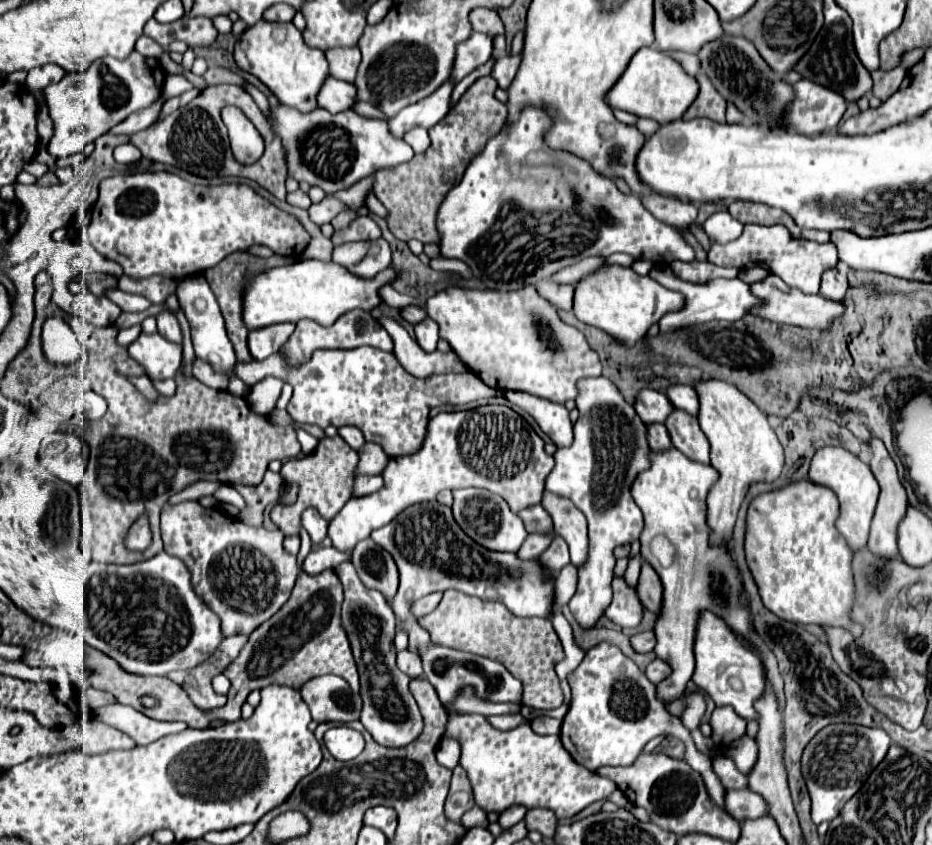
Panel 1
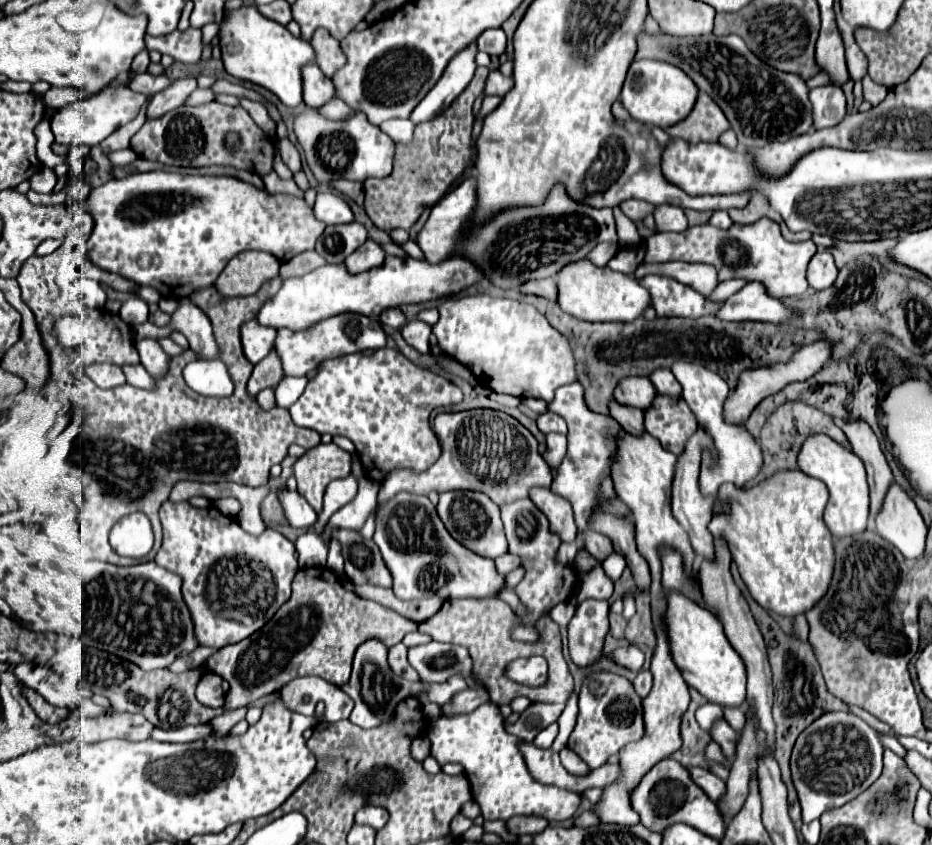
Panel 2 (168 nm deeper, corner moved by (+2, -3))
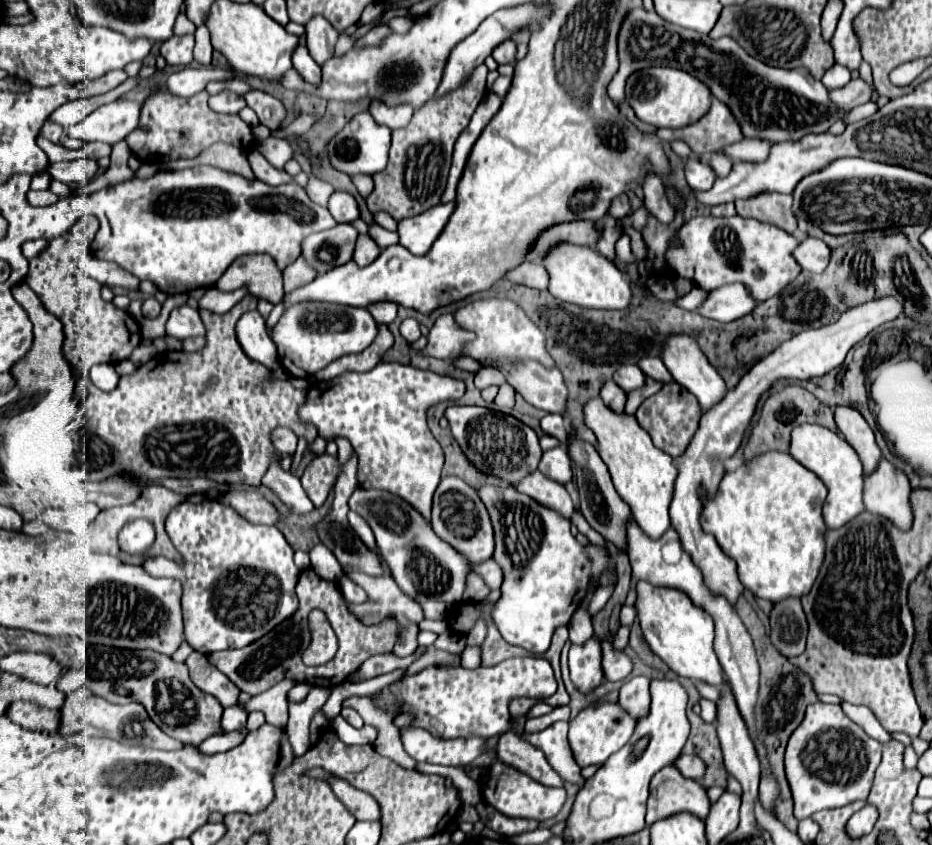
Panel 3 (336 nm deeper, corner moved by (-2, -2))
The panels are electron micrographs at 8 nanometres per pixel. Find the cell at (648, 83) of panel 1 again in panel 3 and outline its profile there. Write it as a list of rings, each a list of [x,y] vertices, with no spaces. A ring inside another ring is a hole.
[[[650,66],[630,74],[626,80],[626,102],[632,106],[636,116],[656,128],[684,128],[700,120],[710,108],[710,90],[700,80],[692,78],[684,70]]]

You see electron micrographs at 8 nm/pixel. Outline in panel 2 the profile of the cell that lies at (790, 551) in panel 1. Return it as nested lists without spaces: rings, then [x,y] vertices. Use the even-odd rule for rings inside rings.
[[[788,469],[788,471],[776,471],[772,477],[750,489],[724,483],[718,489],[718,497],[722,503],[726,499],[730,509],[716,513],[708,529],[714,539],[726,541],[732,559],[738,567],[738,573],[746,583],[752,599],[760,607],[786,617],[806,613],[808,607],[814,607],[828,589],[828,583],[832,579],[832,563],[834,563],[834,551],[832,551],[834,539],[822,519],[824,507],[828,503],[826,485],[820,479],[802,473],[800,469]]]

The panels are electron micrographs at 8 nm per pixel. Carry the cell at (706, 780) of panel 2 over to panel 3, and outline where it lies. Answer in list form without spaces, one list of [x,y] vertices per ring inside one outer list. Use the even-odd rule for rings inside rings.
[[[680,754],[674,764],[676,764],[676,768],[678,768],[686,778],[690,778],[690,780],[700,780],[700,778],[704,778],[706,766],[704,766],[702,758]]]

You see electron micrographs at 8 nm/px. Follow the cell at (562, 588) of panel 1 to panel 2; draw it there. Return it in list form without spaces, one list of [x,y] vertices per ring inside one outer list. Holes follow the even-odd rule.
[[[564,601],[564,603],[560,603],[556,609],[552,609],[552,611],[550,611],[550,617],[552,617],[560,627],[566,627],[566,625],[570,623],[570,619],[572,619],[574,611],[576,611],[576,605],[574,605],[574,603]]]

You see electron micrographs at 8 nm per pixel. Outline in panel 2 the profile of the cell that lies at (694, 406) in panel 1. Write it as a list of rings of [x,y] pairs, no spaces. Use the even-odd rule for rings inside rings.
[[[664,367],[654,369],[648,379],[652,381],[652,385],[656,387],[658,393],[670,393],[670,395],[680,395],[682,393],[680,383],[676,381],[676,377],[672,375],[670,369],[664,369]]]

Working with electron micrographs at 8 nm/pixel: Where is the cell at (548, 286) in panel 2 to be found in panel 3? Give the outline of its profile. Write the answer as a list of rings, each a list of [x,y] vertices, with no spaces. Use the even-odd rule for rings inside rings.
[[[530,260],[522,262],[514,270],[510,270],[506,274],[506,278],[514,284],[524,284],[524,286],[538,288],[538,290],[548,288],[548,270],[542,264],[536,264],[536,262],[530,262]]]

